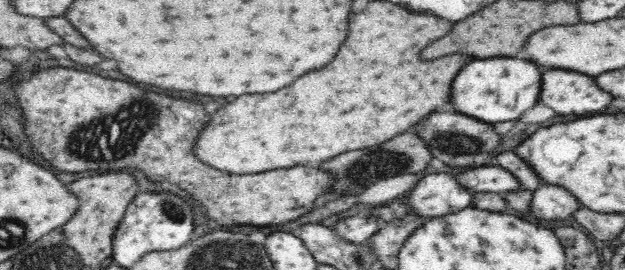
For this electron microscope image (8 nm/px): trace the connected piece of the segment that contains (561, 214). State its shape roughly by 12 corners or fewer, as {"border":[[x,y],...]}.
{"border":[[542,184],[523,216],[542,222],[564,220],[580,204],[568,190]]}

